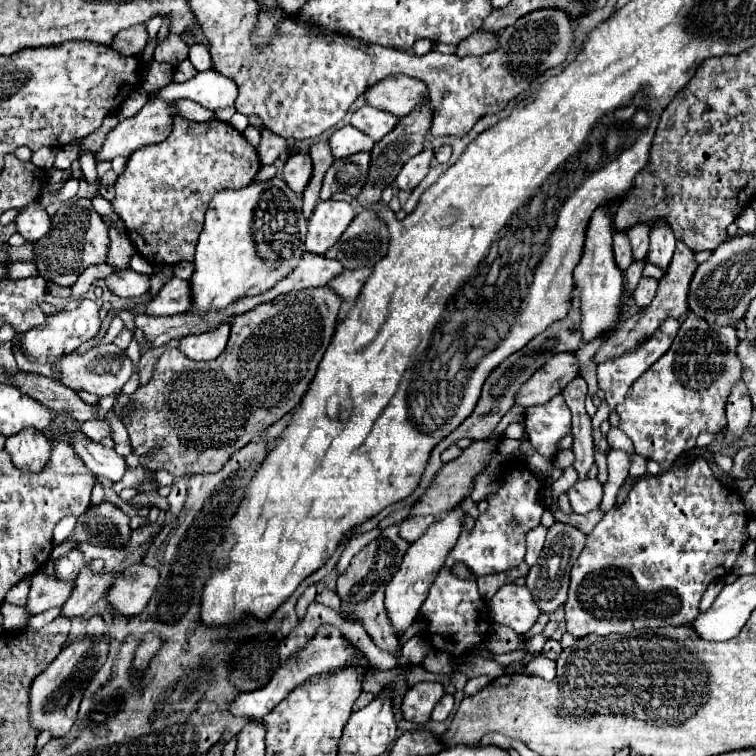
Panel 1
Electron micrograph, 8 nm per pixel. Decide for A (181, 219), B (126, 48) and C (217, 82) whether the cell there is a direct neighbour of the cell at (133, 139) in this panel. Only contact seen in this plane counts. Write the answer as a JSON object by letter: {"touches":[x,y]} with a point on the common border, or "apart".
{"A":{"touches":[154,143]},"B":"apart","C":{"touches":[159,99]}}

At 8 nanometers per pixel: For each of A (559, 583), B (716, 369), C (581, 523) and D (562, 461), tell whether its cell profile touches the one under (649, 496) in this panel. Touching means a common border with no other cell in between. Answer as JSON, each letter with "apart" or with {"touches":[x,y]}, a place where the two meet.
{"A":{"touches":[571,570]},"B":{"touches":[671,466]},"C":{"touches":[596,525]},"D":"apart"}

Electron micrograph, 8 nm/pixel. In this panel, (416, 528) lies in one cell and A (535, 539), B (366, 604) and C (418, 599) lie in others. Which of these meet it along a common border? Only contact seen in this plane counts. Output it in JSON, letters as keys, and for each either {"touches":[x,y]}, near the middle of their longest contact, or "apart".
{"A":"apart","B":{"touches":[401,535]},"C":{"touches":[425,532]}}

